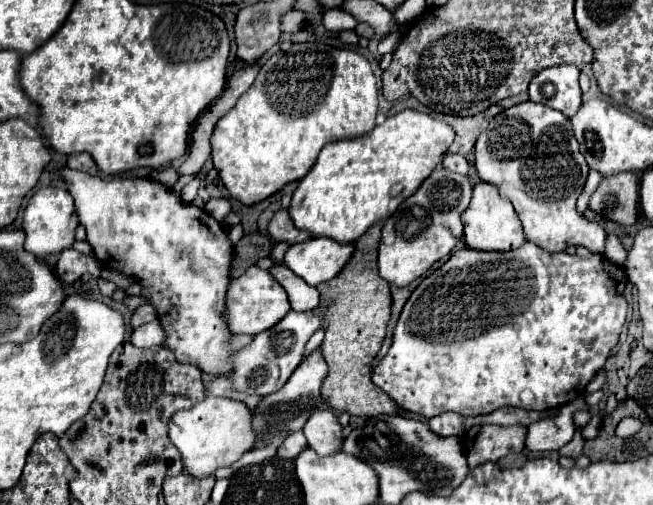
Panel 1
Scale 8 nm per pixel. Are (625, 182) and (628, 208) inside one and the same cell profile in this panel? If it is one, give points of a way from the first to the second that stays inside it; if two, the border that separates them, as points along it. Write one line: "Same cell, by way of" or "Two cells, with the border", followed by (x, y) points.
Same cell, by way of (629, 195)

